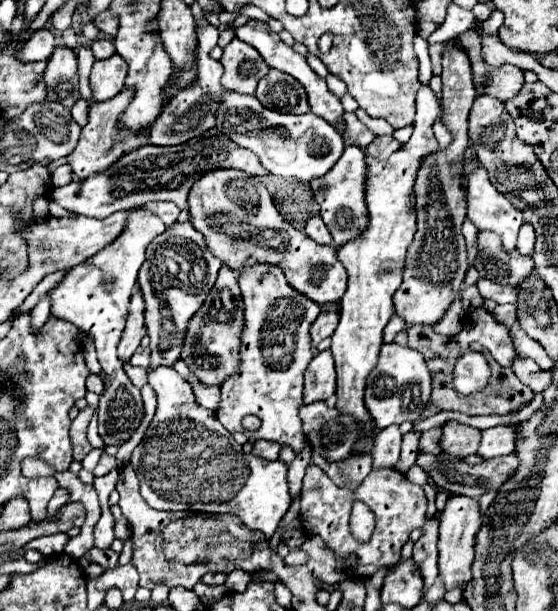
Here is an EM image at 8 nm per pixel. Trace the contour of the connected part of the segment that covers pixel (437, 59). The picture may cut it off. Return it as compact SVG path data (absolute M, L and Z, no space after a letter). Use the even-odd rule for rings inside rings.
M433 44L429 46L429 56L433 62L433 74L441 74L441 56L443 56L445 44Z

